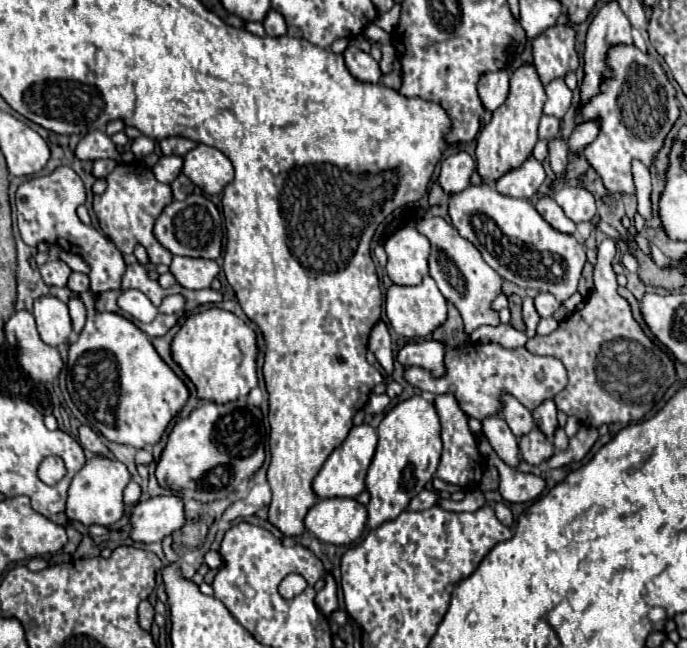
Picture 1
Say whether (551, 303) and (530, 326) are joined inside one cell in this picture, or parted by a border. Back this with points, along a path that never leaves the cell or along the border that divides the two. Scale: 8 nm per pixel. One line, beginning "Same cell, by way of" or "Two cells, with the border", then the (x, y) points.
Two cells, with the border (533, 295), (534, 307), (536, 313), (539, 313), (540, 319)

